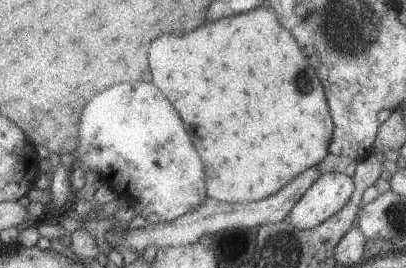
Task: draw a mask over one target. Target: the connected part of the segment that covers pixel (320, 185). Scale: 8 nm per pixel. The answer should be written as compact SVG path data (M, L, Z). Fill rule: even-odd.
M338 172L323 173L297 199L286 217L299 230L313 228L339 212L353 189L351 177Z

